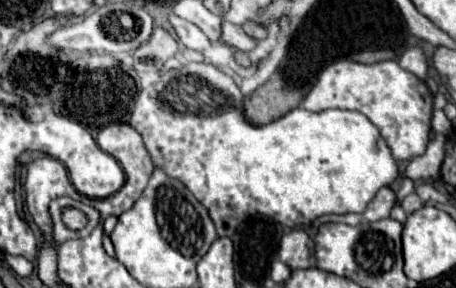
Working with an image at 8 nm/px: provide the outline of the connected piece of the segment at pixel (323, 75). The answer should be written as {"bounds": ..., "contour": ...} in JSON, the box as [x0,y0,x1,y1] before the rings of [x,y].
{"bounds":[302,60,434,160],"contour":[[[338,60],[320,72],[314,88],[304,98],[302,108],[312,112],[328,108],[358,110],[380,128],[382,138],[388,142],[396,160],[410,160],[422,156],[428,146],[432,104],[434,96],[426,82],[408,70],[402,70],[394,60],[370,66],[352,60]]]}

